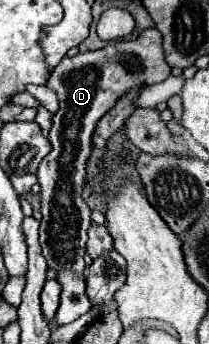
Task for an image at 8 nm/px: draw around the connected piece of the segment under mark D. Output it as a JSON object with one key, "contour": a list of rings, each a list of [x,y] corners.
{"contour":[[[153,27],[147,31],[141,31],[137,39],[133,41],[111,41],[103,49],[89,51],[89,53],[77,53],[75,57],[63,57],[61,63],[51,71],[47,87],[51,87],[57,93],[59,99],[59,111],[53,115],[53,125],[49,131],[51,141],[51,153],[45,155],[41,161],[41,167],[37,169],[37,181],[39,181],[39,197],[41,197],[41,223],[39,223],[39,243],[43,249],[43,257],[51,269],[57,271],[57,281],[61,285],[61,303],[55,313],[55,321],[59,325],[67,325],[87,313],[91,309],[91,301],[85,293],[85,243],[87,243],[87,227],[91,225],[91,209],[83,201],[83,185],[85,185],[85,163],[91,155],[91,135],[95,131],[97,121],[117,103],[121,95],[125,95],[131,87],[147,87],[155,85],[159,81],[165,81],[171,75],[171,67],[165,63],[163,51],[161,51],[161,33]]]}

